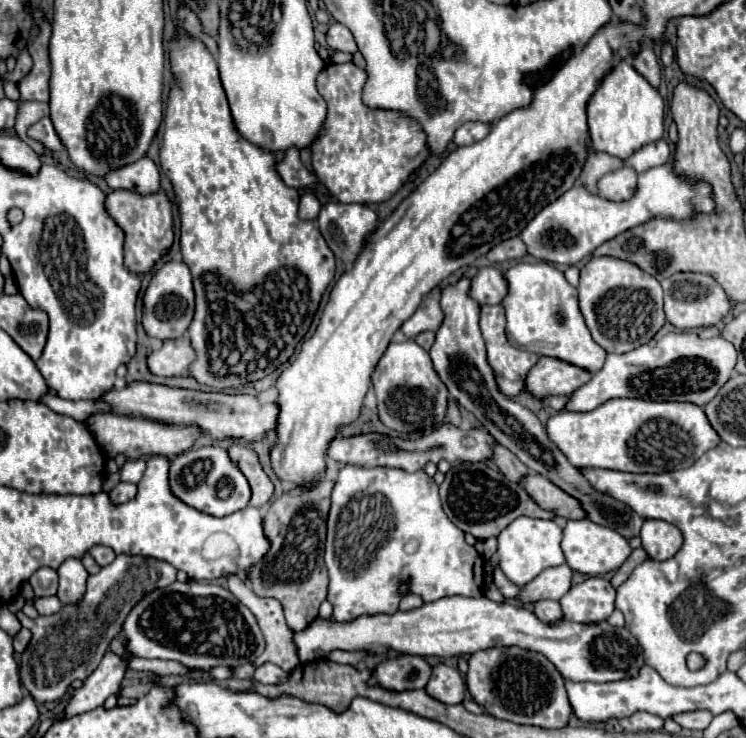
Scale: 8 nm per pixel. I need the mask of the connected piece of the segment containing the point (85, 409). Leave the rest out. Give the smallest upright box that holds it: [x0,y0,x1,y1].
[40,393,108,421]

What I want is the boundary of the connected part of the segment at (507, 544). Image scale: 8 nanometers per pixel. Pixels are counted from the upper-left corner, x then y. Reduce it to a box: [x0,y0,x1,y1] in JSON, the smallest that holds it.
[496,517,566,587]

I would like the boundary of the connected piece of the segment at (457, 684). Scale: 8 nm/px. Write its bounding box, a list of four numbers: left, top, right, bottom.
[426,663,464,703]

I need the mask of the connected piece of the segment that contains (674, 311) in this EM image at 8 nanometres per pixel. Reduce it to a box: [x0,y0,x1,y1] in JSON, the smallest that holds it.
[662,273,730,329]

